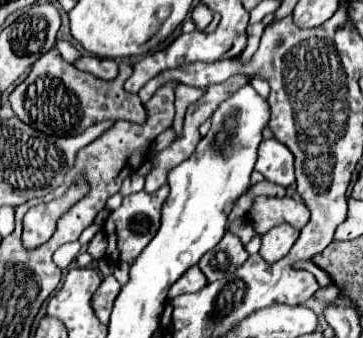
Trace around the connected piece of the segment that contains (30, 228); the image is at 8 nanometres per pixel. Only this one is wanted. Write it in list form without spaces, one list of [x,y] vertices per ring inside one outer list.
[[[81,183],[71,189],[67,195],[63,195],[57,201],[51,203],[39,203],[31,207],[23,219],[23,241],[31,249],[35,245],[41,245],[47,241],[55,231],[55,221],[65,213],[65,209],[77,201],[81,195],[87,193],[87,187],[81,187]]]

